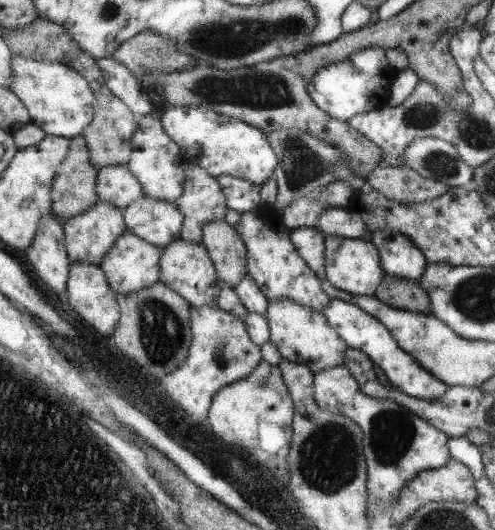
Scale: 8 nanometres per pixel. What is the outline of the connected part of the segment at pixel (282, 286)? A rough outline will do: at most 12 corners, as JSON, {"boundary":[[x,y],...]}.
{"boundary":[[272,205],[240,214],[247,276],[274,301],[331,302]]}

